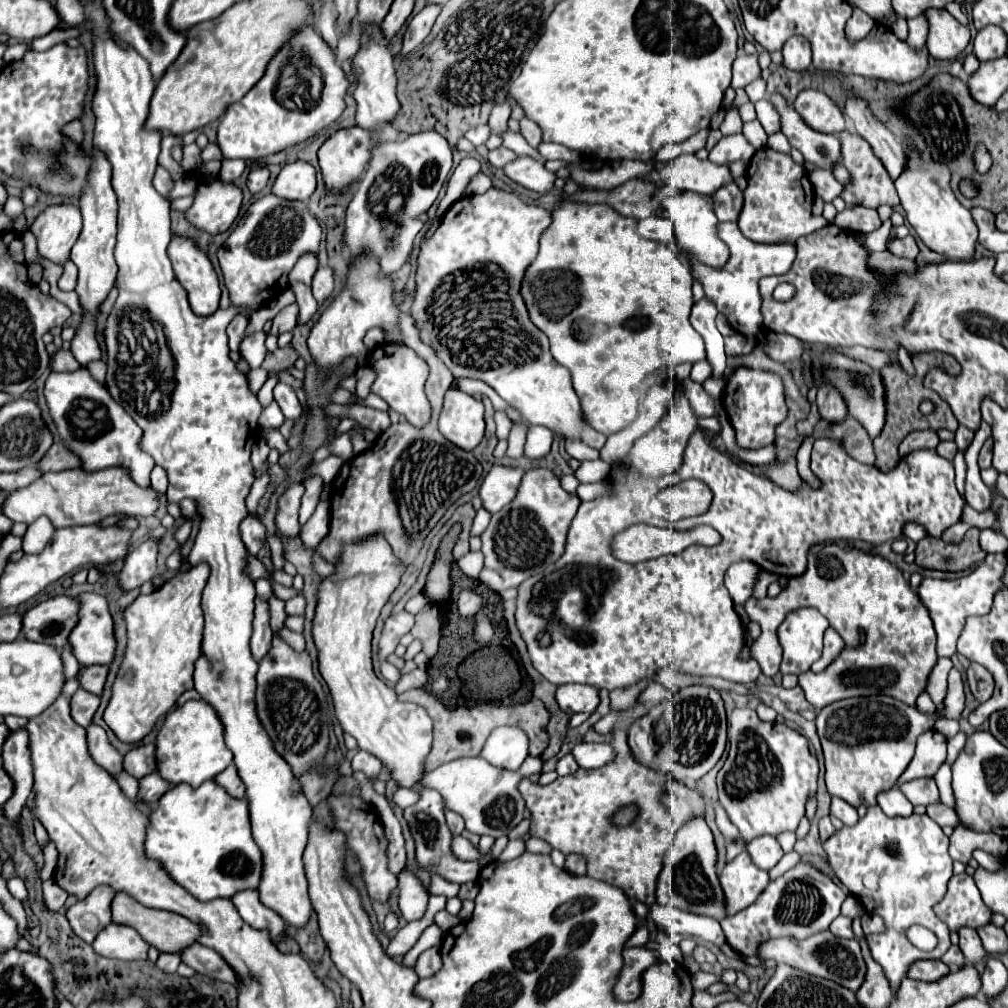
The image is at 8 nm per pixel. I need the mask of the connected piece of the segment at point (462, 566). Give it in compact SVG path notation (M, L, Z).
M467 552L463 558L457 560L459 570L469 578L479 578L479 572L483 570L483 554L481 552Z

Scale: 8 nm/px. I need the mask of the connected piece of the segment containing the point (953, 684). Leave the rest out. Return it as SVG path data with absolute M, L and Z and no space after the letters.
M953 668L949 672L949 688L947 688L943 714L947 718L959 718L963 708L965 708L965 680L963 674L957 668Z

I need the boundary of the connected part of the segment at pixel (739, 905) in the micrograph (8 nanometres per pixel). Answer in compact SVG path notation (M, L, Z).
M741 852L733 862L729 862L719 874L723 894L727 898L727 916L737 914L751 906L757 896L769 884L765 870L759 870L747 852Z

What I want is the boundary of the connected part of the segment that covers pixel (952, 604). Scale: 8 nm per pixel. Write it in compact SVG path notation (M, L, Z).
M989 554L971 574L955 580L935 580L935 578L923 578L923 582L917 588L917 594L923 602L923 606L929 610L929 616L935 624L937 632L937 654L939 656L953 656L955 654L955 642L957 636L965 624L965 618L969 614L987 614L993 602L993 594L1003 586L1001 576L1005 572L1005 554Z

